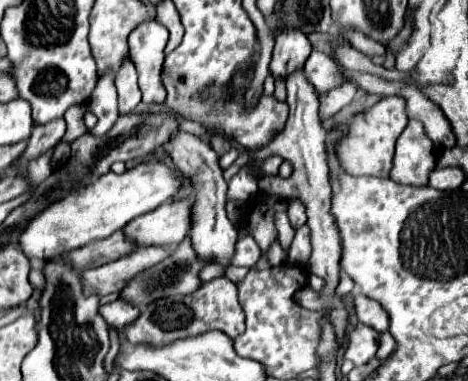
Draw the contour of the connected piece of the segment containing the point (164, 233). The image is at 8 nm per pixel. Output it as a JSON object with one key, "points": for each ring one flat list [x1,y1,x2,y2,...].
{"points":[[188,200,166,202,160,208,138,216,124,226,124,236,140,246,166,246,182,242,190,232,190,204]]}

